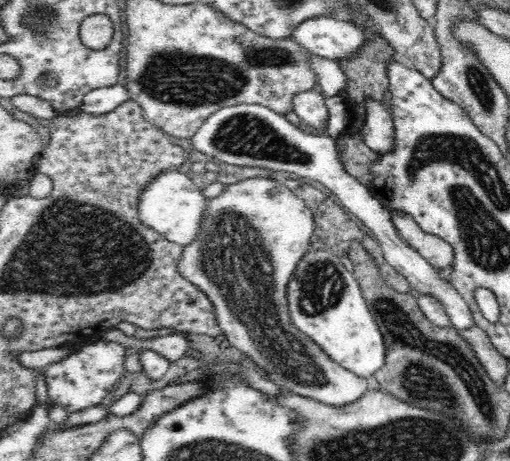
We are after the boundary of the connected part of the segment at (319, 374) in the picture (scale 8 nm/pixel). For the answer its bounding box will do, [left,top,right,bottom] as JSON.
[177,175,368,406]

